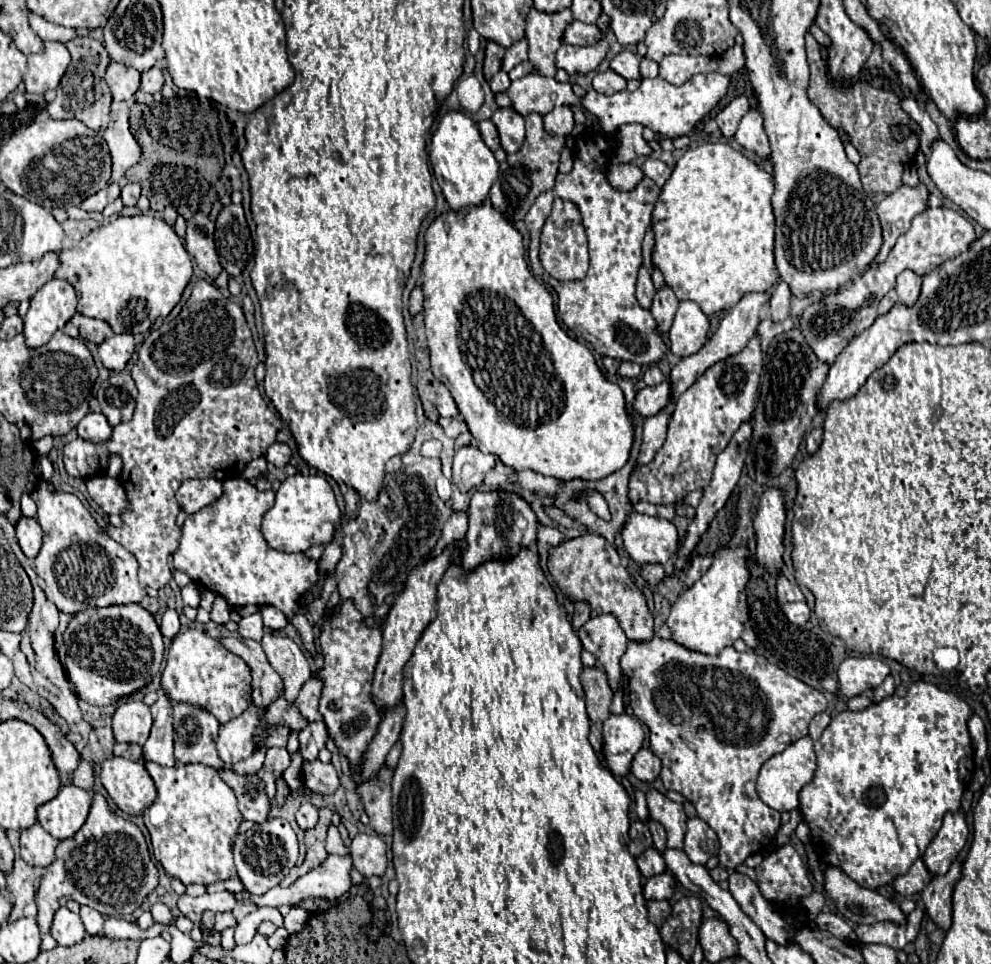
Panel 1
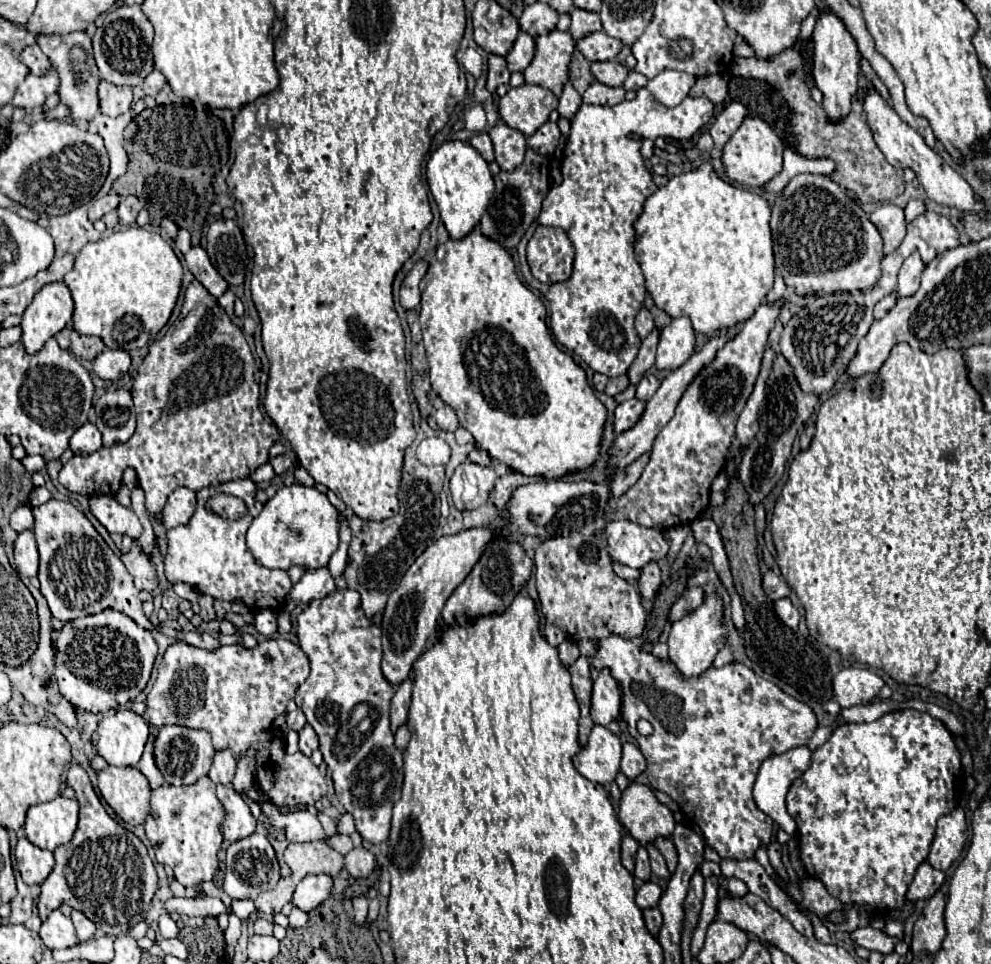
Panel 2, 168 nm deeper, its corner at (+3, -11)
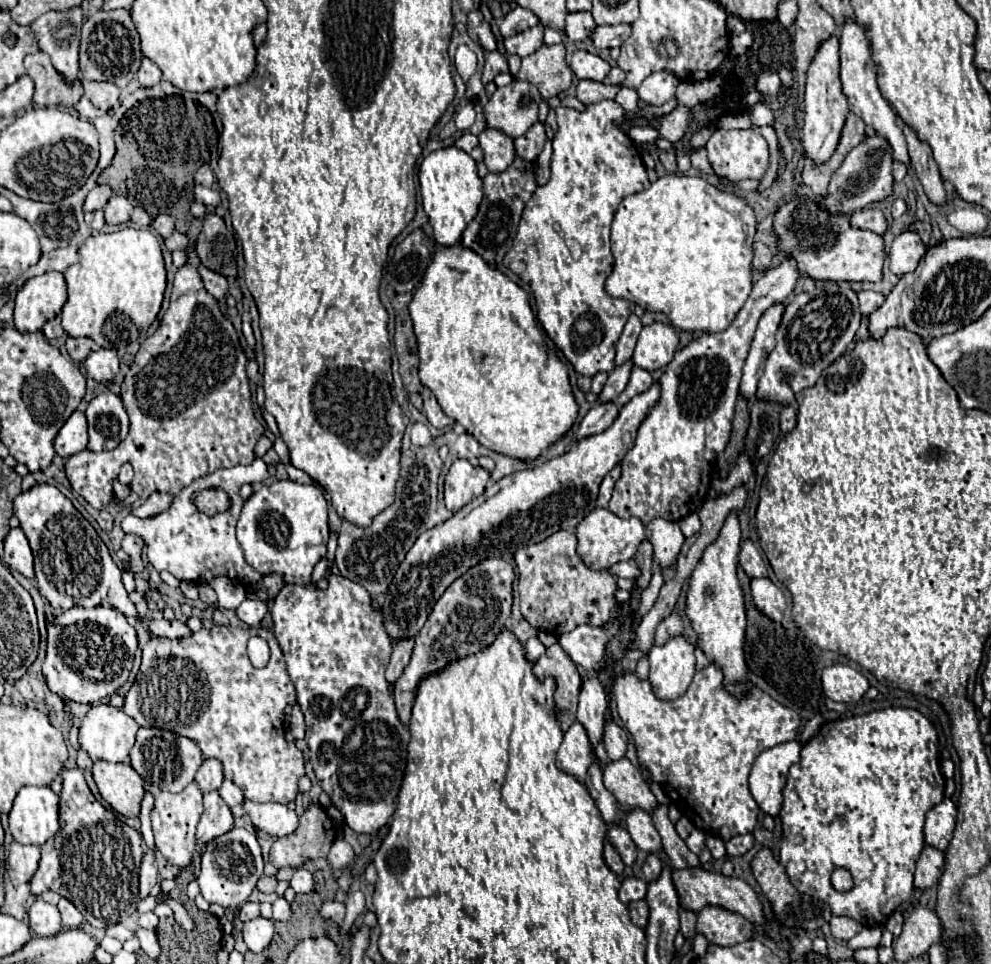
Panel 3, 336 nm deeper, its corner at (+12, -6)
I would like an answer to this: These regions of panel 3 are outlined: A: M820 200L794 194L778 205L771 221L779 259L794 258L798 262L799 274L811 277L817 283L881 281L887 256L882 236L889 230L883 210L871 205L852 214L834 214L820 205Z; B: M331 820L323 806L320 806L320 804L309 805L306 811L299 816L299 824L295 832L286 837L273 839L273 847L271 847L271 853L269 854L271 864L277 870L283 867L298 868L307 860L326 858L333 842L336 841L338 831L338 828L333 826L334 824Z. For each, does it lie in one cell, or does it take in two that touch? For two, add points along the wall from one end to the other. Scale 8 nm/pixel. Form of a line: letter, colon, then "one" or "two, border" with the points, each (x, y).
A: two, border (850, 214), (849, 223), (853, 227), (865, 228), (881, 236)
B: one

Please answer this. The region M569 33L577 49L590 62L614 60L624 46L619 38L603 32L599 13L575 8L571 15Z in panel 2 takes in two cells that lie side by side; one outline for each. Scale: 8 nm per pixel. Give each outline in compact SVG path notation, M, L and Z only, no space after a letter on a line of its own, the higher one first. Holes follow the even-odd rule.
M581 8L572 11L569 33L575 41L582 40L588 34L599 30L603 30L599 13L581 10Z
M603 30L592 32L582 40L575 41L575 49L590 62L614 60L623 46L624 44L619 38L608 36Z

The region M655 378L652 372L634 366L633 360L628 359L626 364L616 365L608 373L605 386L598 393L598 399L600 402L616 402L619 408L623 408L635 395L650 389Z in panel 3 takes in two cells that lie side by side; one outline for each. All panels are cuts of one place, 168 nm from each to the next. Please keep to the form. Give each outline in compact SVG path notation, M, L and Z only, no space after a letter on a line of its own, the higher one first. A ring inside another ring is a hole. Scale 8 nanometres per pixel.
M628 359L626 364L616 365L613 371L608 373L605 386L601 390L601 393L598 393L600 402L617 401L619 395L627 387L633 367L633 360Z
M634 366L630 379L627 382L627 387L625 387L621 395L617 398L616 405L618 405L619 408L623 408L635 395L640 395L644 391L647 391L647 389L650 389L655 378L652 372Z

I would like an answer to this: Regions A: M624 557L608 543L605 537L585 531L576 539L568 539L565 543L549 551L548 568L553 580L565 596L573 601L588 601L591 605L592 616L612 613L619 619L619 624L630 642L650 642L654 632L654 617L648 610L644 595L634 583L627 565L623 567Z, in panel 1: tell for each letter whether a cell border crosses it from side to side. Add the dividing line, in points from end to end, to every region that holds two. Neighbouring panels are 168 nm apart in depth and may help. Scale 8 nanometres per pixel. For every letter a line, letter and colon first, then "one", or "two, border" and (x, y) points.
A: one

